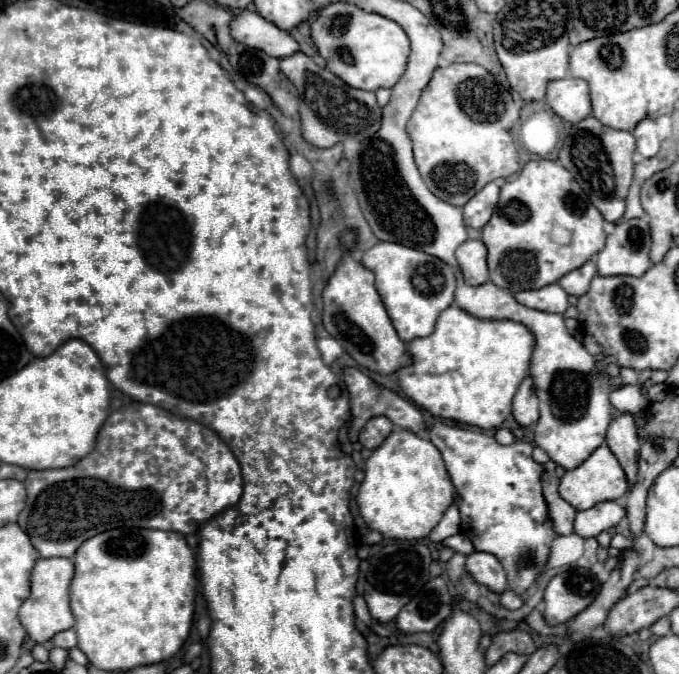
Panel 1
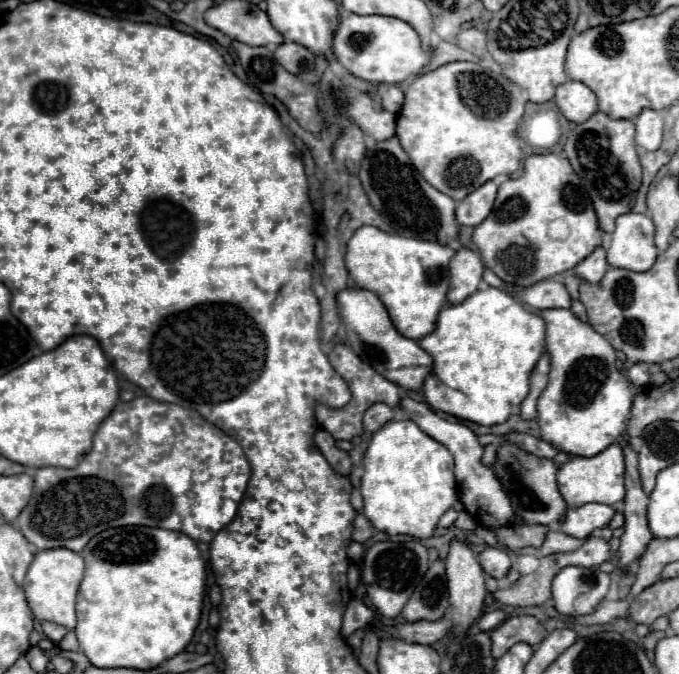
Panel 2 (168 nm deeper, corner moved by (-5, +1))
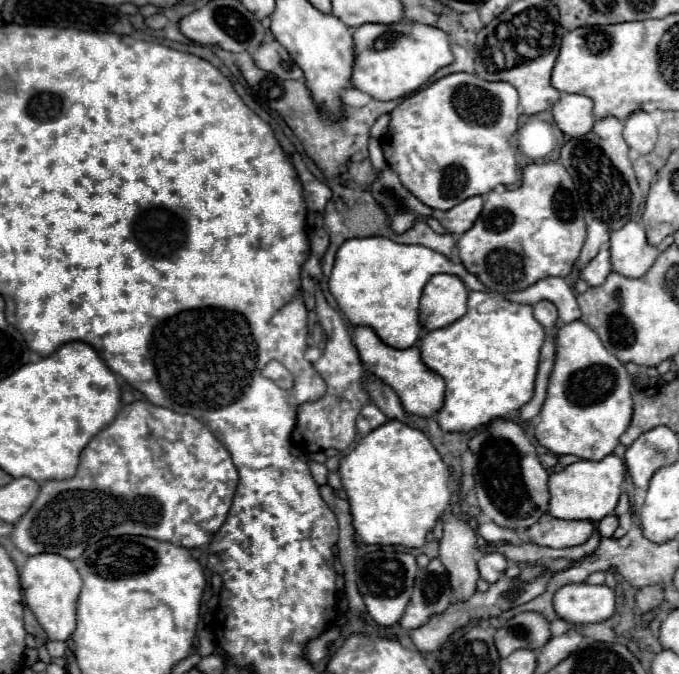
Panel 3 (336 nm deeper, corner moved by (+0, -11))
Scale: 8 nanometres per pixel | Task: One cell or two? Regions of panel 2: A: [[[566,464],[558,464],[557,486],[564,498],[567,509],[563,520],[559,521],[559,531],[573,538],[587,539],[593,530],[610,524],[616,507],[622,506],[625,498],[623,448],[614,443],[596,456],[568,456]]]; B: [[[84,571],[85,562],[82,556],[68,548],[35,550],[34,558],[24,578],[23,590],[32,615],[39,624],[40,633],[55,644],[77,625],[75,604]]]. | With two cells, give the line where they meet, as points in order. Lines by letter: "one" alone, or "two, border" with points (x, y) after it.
A: two, border (615, 507), (607, 503), (589, 502), (567, 508)
B: two, border (39, 624), (45, 620), (54, 621), (69, 630)

